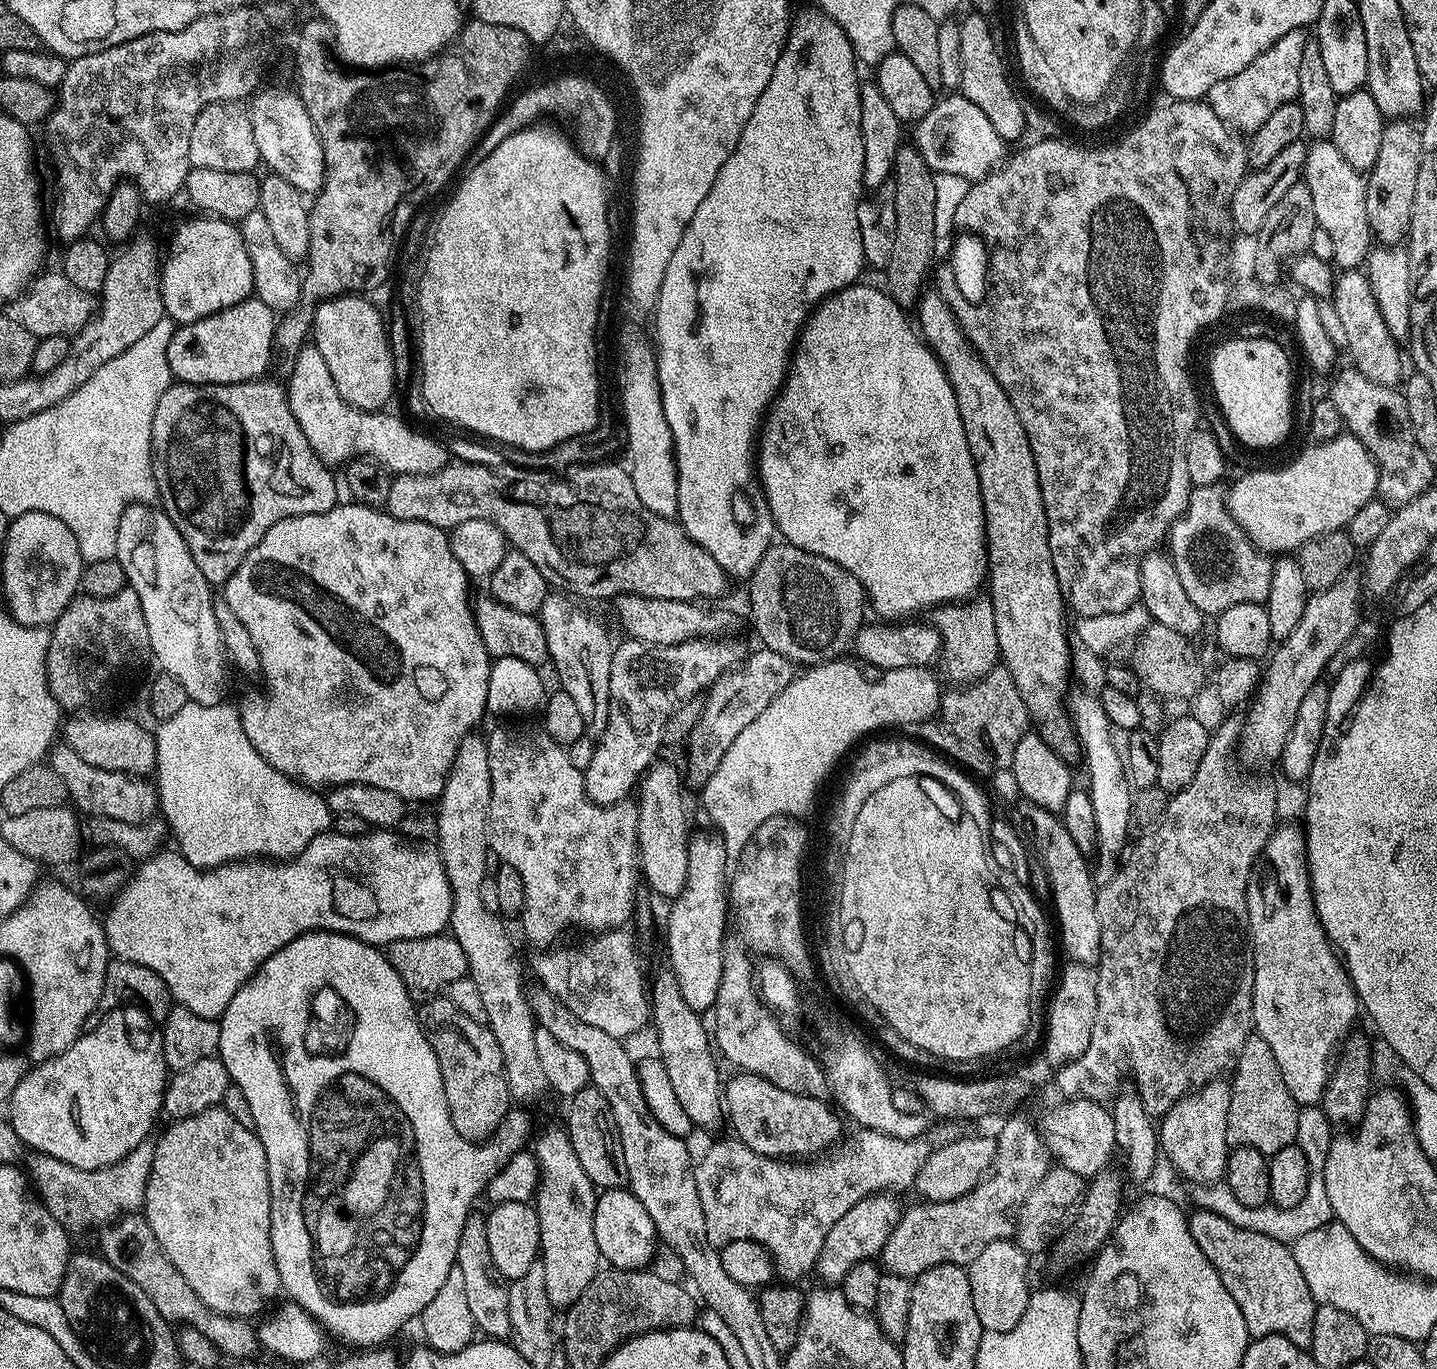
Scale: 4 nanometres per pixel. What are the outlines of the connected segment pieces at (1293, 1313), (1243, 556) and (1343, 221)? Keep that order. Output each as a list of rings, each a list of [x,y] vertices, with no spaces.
[[[1216,1212],[1191,1213],[1188,1229],[1194,1242],[1198,1242],[1198,1250],[1206,1254],[1210,1266],[1222,1278],[1222,1286],[1226,1286],[1230,1298],[1238,1302],[1249,1337],[1282,1335],[1302,1349],[1309,1347],[1318,1305],[1287,1243],[1276,1241],[1252,1226],[1239,1228],[1234,1221]]]
[[[1219,483],[1193,487],[1189,498],[1188,509],[1183,516],[1173,522],[1171,531],[1167,533],[1167,555],[1172,557],[1174,570],[1178,570],[1178,578],[1190,597],[1190,602],[1198,606],[1198,610],[1208,618],[1215,618],[1221,612],[1230,610],[1230,606],[1238,606],[1238,602],[1254,602],[1264,604],[1270,594],[1270,578],[1272,577],[1272,560],[1253,544],[1243,523],[1232,517],[1228,504],[1224,501],[1224,492]]]
[[[1324,138],[1317,144],[1312,144],[1302,156],[1302,183],[1310,186],[1310,199],[1314,201],[1314,218],[1316,227],[1326,230],[1330,234],[1331,245],[1334,246],[1333,261],[1337,269],[1363,269],[1368,259],[1369,252],[1374,247],[1374,233],[1370,230],[1370,221],[1366,219],[1366,180],[1346,158],[1342,158],[1342,153],[1338,146],[1332,144],[1331,139]]]

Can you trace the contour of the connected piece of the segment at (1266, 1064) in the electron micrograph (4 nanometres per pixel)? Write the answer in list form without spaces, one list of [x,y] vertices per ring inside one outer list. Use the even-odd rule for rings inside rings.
[[[1253,1032],[1243,1043],[1233,1074],[1226,1124],[1229,1147],[1248,1146],[1258,1149],[1265,1156],[1271,1156],[1286,1145],[1295,1143],[1300,1108],[1282,1081],[1281,1070],[1270,1046],[1260,1035]]]

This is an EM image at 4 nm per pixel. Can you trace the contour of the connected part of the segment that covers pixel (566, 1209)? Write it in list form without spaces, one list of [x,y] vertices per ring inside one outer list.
[[[552,1124],[537,1134],[534,1155],[540,1164],[540,1187],[534,1197],[540,1227],[538,1262],[546,1274],[546,1294],[553,1309],[567,1310],[582,1298],[582,1290],[590,1286],[602,1268],[598,1242],[594,1242],[594,1210],[598,1192],[590,1178],[586,1178],[586,1170],[582,1170],[582,1162],[578,1162],[578,1154],[574,1154],[574,1146],[561,1125],[559,1128]]]

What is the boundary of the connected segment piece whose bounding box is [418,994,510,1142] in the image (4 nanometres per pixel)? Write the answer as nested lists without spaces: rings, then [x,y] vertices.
[[[444,994],[419,1005],[418,1019],[426,1042],[430,1042],[438,1058],[438,1070],[442,1074],[442,1090],[446,1094],[446,1106],[450,1110],[450,1122],[454,1122],[454,1130],[458,1130],[462,1138],[473,1142],[487,1140],[496,1133],[510,1107],[508,1083],[504,1073],[502,1050],[498,1050],[498,1038],[494,1038],[487,1024],[474,1022],[474,1018],[462,1014],[462,1010],[458,1010],[458,1006],[454,1006],[454,1002],[450,1002]]]

